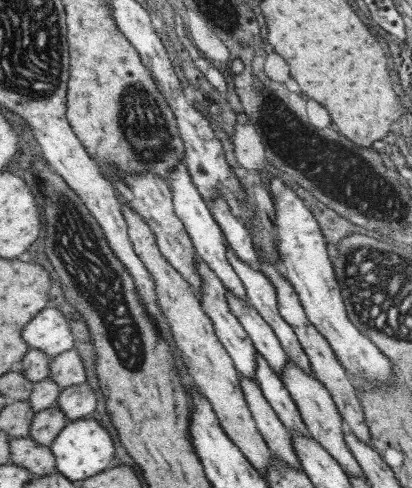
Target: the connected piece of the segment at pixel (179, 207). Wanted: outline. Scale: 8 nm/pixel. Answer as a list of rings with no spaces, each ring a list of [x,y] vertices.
[[[183,162],[176,165],[171,171],[168,182],[173,195],[174,211],[184,224],[199,259],[208,264],[208,267],[223,281],[226,289],[230,290],[241,300],[248,302],[242,280],[237,276],[237,273],[234,272],[231,263],[228,263],[226,256],[228,245],[225,241],[223,231],[211,214],[210,206],[204,201],[204,198],[196,189],[194,183],[192,183],[190,174]]]

